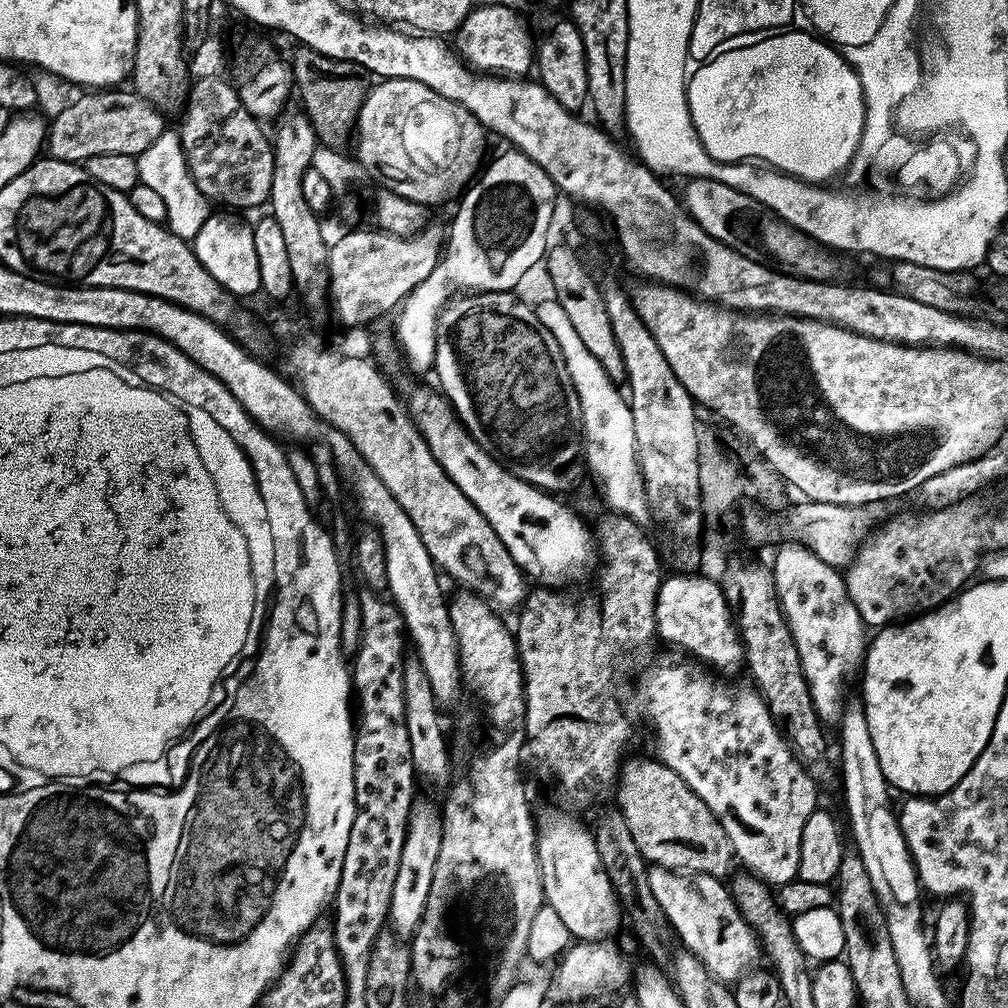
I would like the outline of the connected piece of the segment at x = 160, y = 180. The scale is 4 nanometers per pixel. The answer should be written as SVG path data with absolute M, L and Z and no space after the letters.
M165 130L161 134L164 140L158 137L160 144L154 142L141 153L136 160L136 170L139 183L150 186L156 190L166 204L168 216L166 227L168 231L174 233L178 238L189 242L195 241L196 235L200 233L200 228L204 225L200 216L196 216L196 208L200 208L200 202L206 198L196 185L195 178L192 177L191 170L188 169L188 157L180 158L184 152L176 152L176 145L180 143L180 138L172 140L172 130Z

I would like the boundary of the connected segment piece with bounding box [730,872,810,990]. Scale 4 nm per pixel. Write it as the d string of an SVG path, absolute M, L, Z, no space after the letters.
M750 872L745 873L733 875L735 878L732 882L732 893L730 893L733 903L744 916L744 920L753 927L753 931L759 936L763 947L765 944L766 950L774 962L772 966L780 980L781 987L786 990L797 985L807 987L810 980L808 976L806 978L804 972L806 957L796 942L789 919L779 908L775 895L770 894L771 887L764 883L761 877Z

